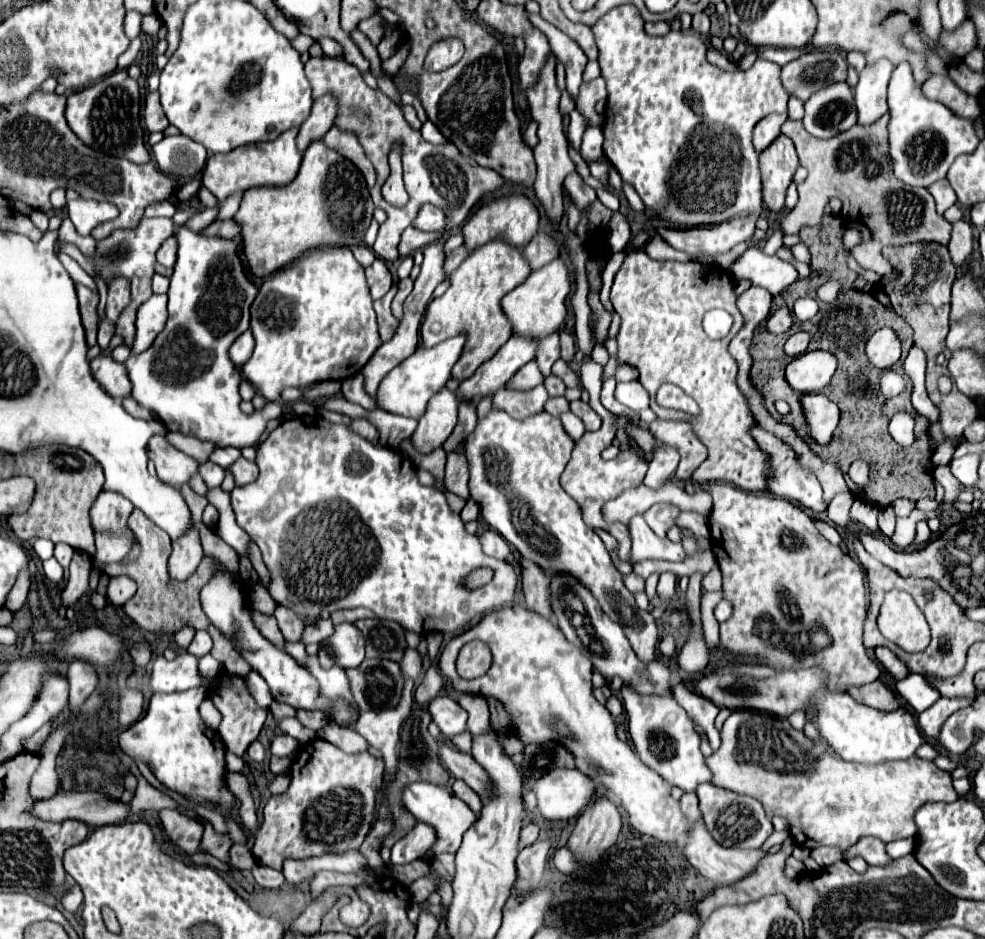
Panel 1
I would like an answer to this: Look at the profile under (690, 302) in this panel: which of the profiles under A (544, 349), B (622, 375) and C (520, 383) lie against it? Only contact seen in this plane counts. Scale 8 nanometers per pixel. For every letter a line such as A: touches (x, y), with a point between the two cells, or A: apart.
A: apart
B: touches (632, 366)
C: apart

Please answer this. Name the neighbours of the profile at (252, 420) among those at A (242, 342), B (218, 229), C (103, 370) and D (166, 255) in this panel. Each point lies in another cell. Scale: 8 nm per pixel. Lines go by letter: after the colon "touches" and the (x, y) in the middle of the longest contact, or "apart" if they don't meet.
A: touches (230, 347)
B: touches (218, 236)
C: touches (129, 378)
D: touches (177, 250)

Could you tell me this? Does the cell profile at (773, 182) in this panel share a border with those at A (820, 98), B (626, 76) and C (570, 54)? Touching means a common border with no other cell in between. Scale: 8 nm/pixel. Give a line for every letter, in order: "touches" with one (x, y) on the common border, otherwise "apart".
A: apart
B: touches (760, 178)
C: apart

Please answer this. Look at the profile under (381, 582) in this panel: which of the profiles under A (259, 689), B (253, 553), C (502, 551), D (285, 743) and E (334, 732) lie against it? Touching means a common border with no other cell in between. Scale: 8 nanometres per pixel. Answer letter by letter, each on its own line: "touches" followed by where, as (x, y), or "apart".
A: apart
B: touches (262, 560)
C: touches (487, 554)
D: apart
E: apart

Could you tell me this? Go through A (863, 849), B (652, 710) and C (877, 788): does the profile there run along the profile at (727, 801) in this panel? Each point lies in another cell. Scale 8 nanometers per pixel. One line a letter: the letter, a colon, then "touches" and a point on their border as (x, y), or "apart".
A: apart
B: touches (701, 784)
C: touches (744, 794)

